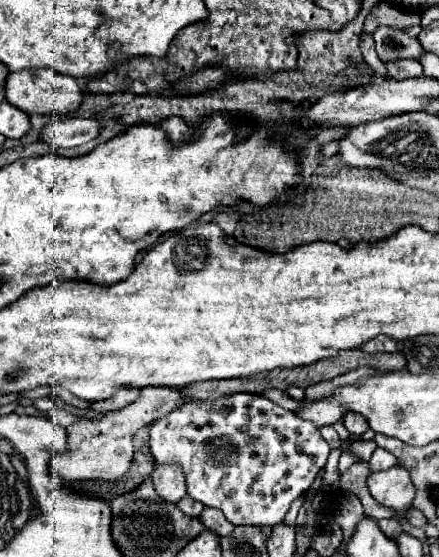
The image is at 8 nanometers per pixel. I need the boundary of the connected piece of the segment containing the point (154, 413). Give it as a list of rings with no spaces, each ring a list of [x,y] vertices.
[[[146,387],[140,391],[140,397],[120,409],[106,413],[102,419],[80,419],[74,425],[66,427],[68,433],[68,449],[66,453],[56,455],[50,461],[50,475],[58,481],[116,481],[120,479],[132,461],[134,445],[132,435],[148,427],[154,419],[170,413],[172,409],[188,403],[190,397],[182,393],[182,387]]]

